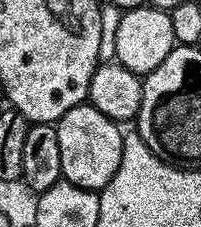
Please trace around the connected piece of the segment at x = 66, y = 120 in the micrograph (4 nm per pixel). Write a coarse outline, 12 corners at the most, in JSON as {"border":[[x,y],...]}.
{"border":[[84,101],[60,117],[68,183],[100,192],[124,132]]}

